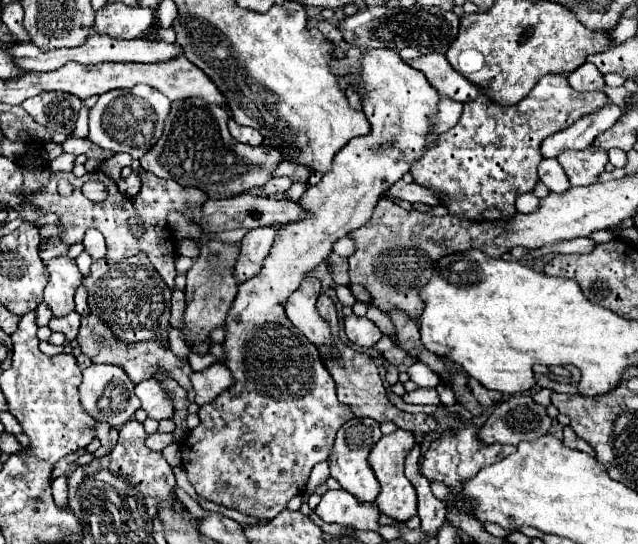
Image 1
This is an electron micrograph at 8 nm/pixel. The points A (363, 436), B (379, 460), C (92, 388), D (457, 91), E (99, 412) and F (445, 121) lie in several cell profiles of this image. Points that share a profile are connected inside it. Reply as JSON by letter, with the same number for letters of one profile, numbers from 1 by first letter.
{"A":1,"B":2,"C":3,"D":4,"E":3,"F":5}

